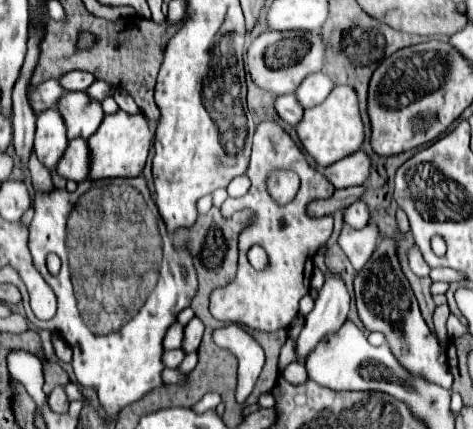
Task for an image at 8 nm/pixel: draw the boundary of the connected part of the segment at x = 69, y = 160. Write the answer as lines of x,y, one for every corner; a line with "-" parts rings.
73,139
57,165
57,173
65,179
85,181
91,171
91,149
87,149
85,139

